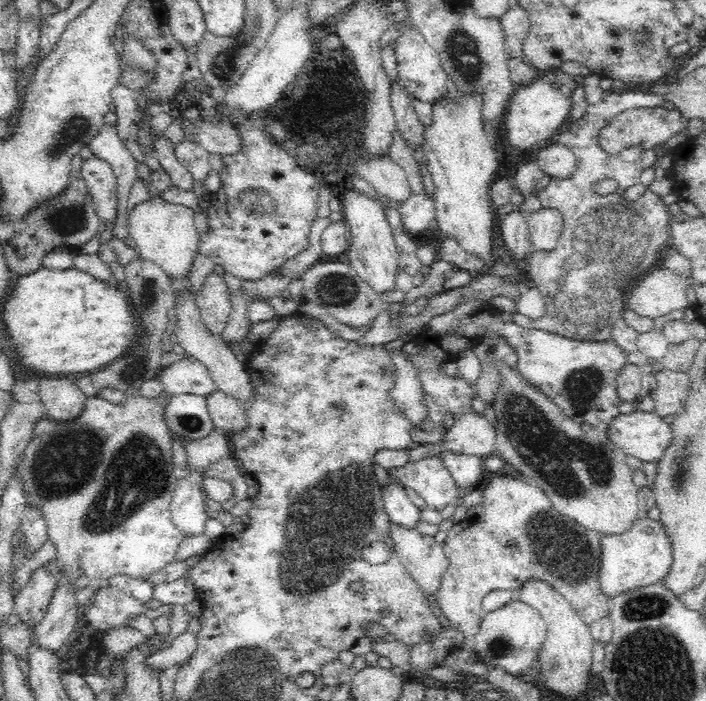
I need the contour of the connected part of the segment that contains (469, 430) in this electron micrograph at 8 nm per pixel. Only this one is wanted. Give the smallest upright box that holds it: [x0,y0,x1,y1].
[442,412,497,458]

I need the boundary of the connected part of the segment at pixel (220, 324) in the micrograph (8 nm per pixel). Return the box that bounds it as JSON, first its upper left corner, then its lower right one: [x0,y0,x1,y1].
[196,271,232,336]

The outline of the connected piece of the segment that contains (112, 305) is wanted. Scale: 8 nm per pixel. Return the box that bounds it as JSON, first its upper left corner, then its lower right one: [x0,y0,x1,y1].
[2,267,139,376]

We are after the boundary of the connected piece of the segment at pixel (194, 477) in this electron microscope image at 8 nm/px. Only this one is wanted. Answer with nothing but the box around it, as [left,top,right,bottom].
[171,470,206,538]

